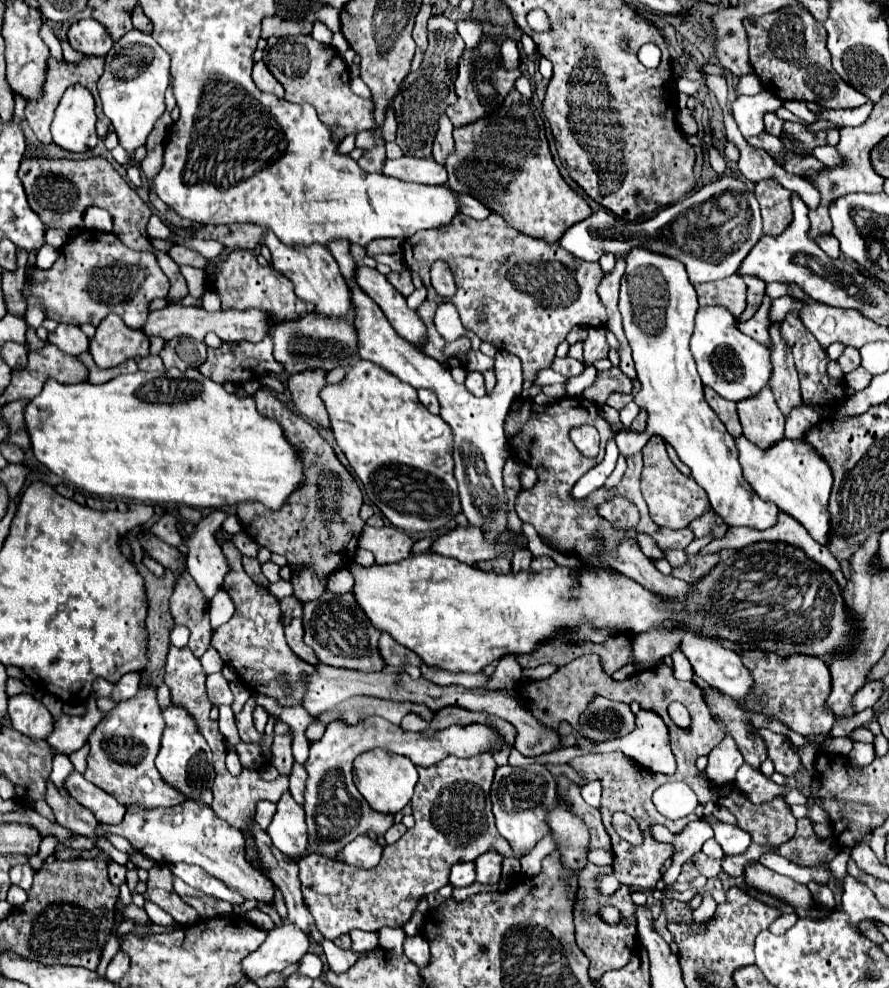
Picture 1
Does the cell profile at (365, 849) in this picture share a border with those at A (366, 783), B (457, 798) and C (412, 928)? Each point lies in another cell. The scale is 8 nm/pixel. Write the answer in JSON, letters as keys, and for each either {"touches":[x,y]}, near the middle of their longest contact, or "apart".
{"A":"apart","B":{"touches":[358,867]},"C":"apart"}

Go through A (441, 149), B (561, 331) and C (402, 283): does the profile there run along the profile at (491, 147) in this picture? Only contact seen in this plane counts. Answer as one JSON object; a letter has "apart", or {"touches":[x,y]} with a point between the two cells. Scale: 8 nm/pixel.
{"A":{"touches":[454,147]},"B":{"touches":[523,232]},"C":"apart"}

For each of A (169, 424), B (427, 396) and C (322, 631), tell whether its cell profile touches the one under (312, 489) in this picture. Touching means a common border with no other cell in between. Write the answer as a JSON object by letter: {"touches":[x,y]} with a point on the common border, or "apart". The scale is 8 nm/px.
{"A":{"touches":[296,454]},"B":"apart","C":{"touches":[315,600]}}

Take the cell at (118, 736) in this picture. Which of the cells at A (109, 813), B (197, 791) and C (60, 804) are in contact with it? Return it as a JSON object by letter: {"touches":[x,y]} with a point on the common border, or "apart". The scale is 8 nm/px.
{"A":{"touches":[104,790]},"B":{"touches":[156,765]},"C":"apart"}

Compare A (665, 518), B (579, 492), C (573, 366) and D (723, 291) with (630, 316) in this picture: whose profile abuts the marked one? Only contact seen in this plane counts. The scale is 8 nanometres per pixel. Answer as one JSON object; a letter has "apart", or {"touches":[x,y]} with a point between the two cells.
{"A":{"touches":[703,489]},"B":{"touches":[616,446]},"C":"apart","D":{"touches":[697,295]}}

